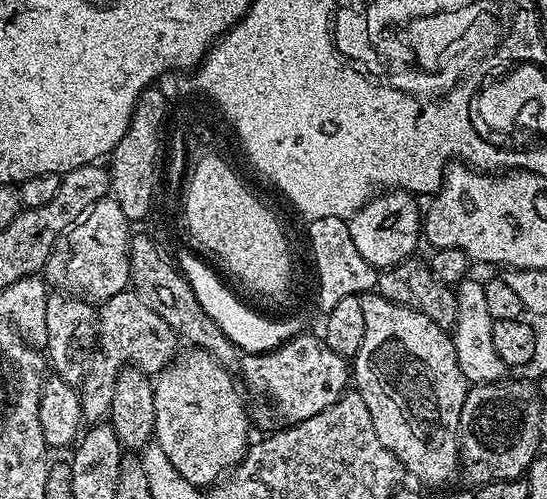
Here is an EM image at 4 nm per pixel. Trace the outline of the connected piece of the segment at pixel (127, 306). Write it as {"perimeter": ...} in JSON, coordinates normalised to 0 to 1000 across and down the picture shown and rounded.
{"perimeter":[[[245,579],[186,601],[177,623],[177,693],[165,713],[166,737],[159,743],[159,784],[144,784],[154,842],[188,844],[201,834],[210,760],[229,731],[282,756],[320,717],[320,687],[324,673],[314,655]]]}

